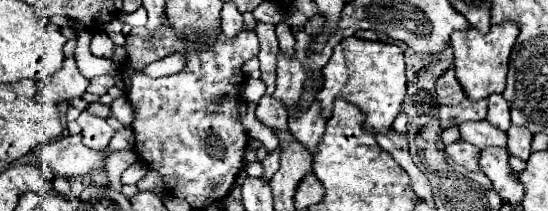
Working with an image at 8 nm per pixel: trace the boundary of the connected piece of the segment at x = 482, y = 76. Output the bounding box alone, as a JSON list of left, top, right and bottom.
[450,24,518,100]

